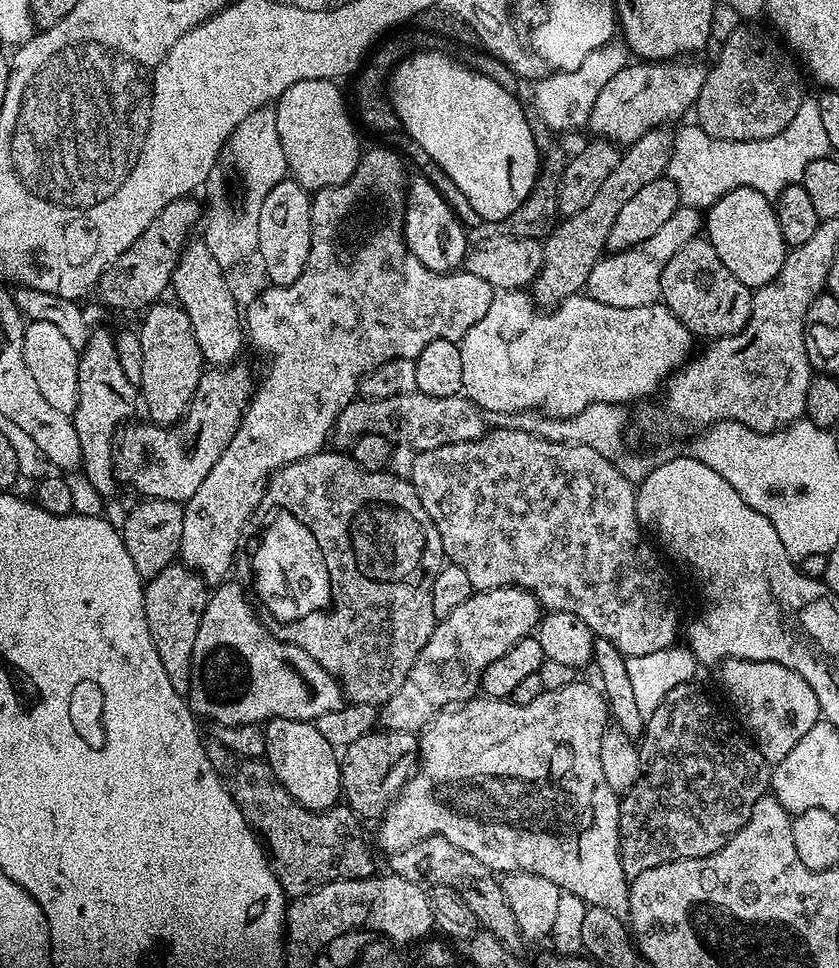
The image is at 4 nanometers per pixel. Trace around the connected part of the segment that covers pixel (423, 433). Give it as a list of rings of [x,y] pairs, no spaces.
[[[414,391],[381,400],[363,398],[353,400],[338,414],[334,436],[348,446],[360,436],[378,434],[384,436],[394,446],[398,444],[410,446],[418,453],[454,442],[477,440],[486,431],[484,419],[485,413],[463,395],[434,398]]]

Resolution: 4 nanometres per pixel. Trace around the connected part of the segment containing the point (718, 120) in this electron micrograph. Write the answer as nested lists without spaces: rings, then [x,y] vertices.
[[[741,23],[740,28],[734,30],[734,34],[730,34],[730,38],[726,38],[719,45],[720,53],[717,54],[712,68],[710,64],[707,69],[708,77],[702,86],[702,94],[696,100],[694,116],[697,116],[695,119],[698,125],[705,134],[719,140],[774,138],[774,134],[790,126],[790,118],[798,114],[798,106],[802,106],[802,102],[806,99],[804,84],[800,81],[801,69],[797,61],[786,51],[785,45],[779,39],[771,40],[762,29],[751,28],[748,24],[751,23]]]

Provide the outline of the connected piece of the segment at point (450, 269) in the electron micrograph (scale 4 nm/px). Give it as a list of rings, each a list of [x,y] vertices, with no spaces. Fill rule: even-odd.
[[[420,176],[417,180],[409,179],[406,184],[406,195],[404,198],[404,245],[432,272],[442,272],[452,274],[463,265],[465,256],[470,251],[468,236],[464,233],[464,228],[460,225],[460,220],[456,217],[456,212],[444,201],[444,196],[427,180]]]

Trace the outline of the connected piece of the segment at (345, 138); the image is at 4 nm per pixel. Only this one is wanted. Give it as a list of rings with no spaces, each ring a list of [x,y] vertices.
[[[336,80],[294,82],[294,86],[286,89],[274,104],[278,137],[291,179],[309,190],[332,188],[346,182],[346,178],[354,174],[362,155],[360,140],[356,137],[357,125],[354,120],[352,125],[348,117],[348,108],[338,85]]]

